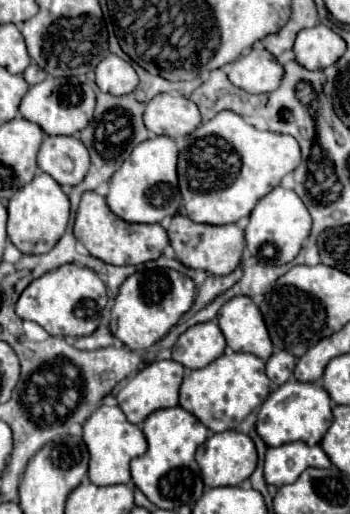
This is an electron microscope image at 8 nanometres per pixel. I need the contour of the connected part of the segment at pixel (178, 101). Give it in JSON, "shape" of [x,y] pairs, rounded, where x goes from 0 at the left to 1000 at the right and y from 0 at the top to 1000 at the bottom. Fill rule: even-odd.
{"shape":[[[454,181],[414,208],[414,247],[443,263],[511,267],[569,247],[574,224],[557,200],[517,181]]]}

